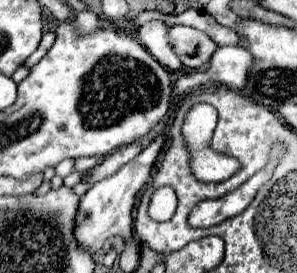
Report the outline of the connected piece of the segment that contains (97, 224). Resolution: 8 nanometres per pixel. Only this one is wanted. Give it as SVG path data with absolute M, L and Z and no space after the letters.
M157 136L135 160L127 162L119 172L115 172L113 176L99 180L97 184L93 184L79 202L79 210L75 216L75 228L73 228L73 236L79 244L81 250L89 252L91 256L103 248L103 244L115 236L123 234L131 234L131 212L135 206L135 198L141 192L141 188L151 180L151 170L157 162L157 156L161 152L161 148L165 146L167 138L165 136Z

